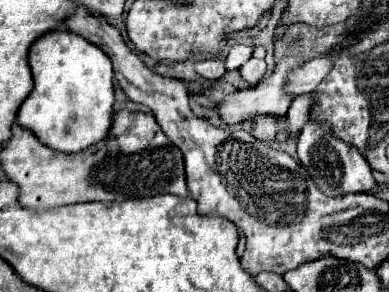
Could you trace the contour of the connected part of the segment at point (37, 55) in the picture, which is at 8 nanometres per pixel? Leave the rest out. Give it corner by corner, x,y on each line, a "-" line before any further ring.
51,31
29,51
35,87
17,113
17,123
33,131
47,147
63,153
83,151
105,139
113,123
113,69
109,57
71,31

